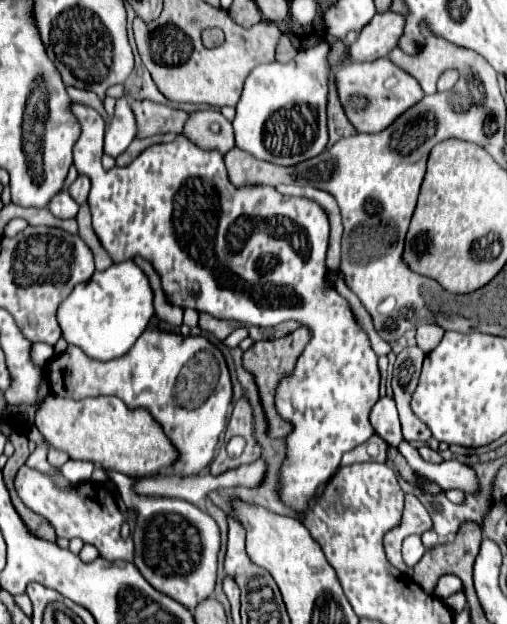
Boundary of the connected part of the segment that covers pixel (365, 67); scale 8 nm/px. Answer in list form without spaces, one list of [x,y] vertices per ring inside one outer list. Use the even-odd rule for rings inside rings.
[[[379,58],[375,62],[353,62],[353,64],[347,64],[347,66],[339,68],[335,72],[335,76],[337,76],[337,88],[339,88],[341,104],[345,108],[347,118],[357,128],[357,132],[369,132],[369,134],[381,132],[383,128],[391,126],[393,120],[399,118],[407,108],[415,106],[425,96],[425,92],[421,90],[419,82],[411,74],[407,74],[405,70],[395,66],[389,58]],[[353,96],[365,98],[367,106],[355,108],[351,104]]]

